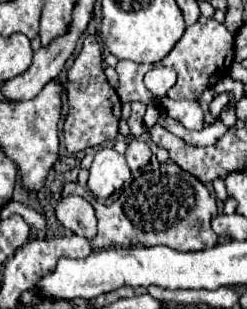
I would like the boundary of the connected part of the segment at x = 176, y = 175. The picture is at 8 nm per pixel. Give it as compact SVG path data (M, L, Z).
M172 161L160 163L150 171L144 171L110 205L96 203L94 195L88 189L82 189L78 183L66 183L62 187L62 193L80 195L94 207L98 217L98 233L94 235L94 239L90 239L90 247L94 251L106 247L134 245L166 245L176 251L202 251L206 247L214 247L218 241L218 235L210 227L210 219L216 215L216 199L208 193L204 183L182 171Z

